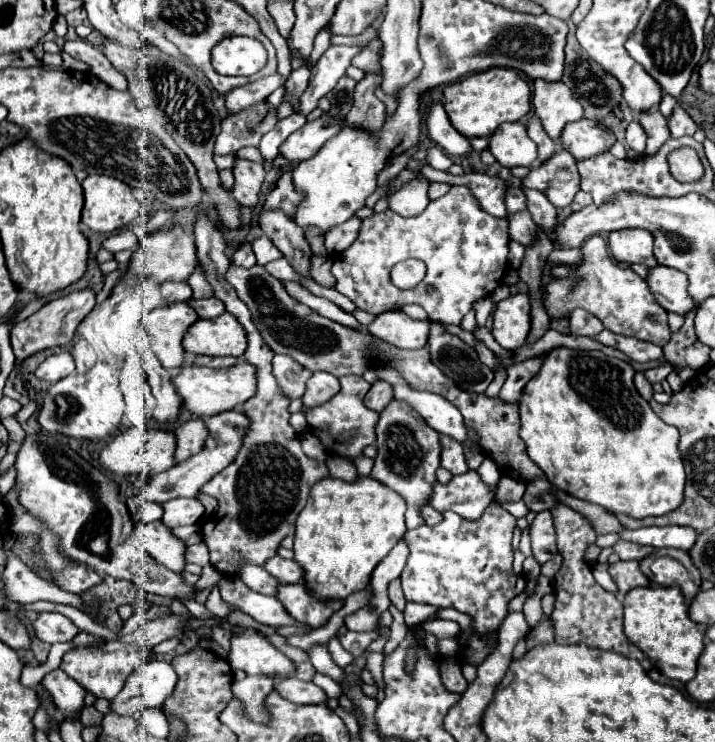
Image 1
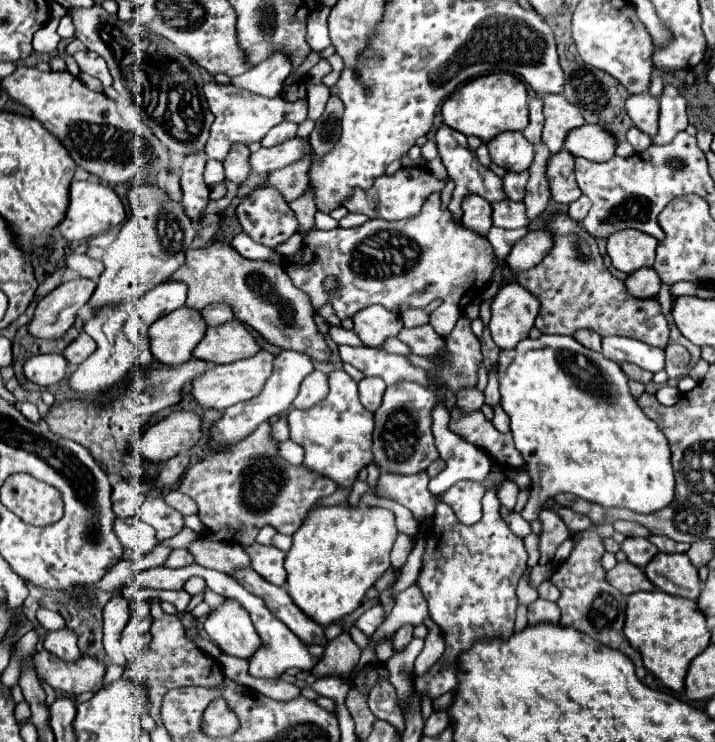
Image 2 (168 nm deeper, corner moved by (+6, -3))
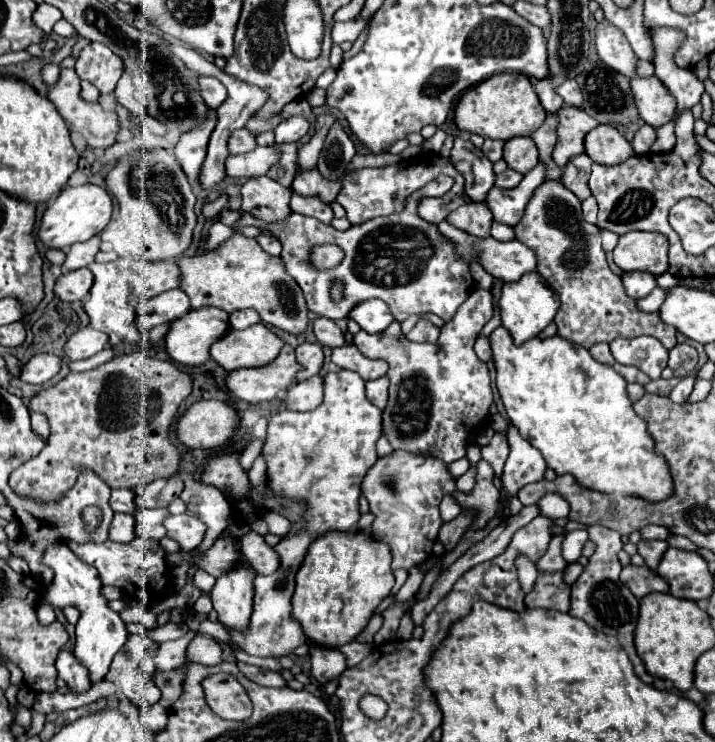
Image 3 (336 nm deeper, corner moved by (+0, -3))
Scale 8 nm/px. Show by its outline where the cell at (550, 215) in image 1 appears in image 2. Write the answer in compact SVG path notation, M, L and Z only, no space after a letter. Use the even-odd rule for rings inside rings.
M528 170L524 172L508 172L504 178L504 190L510 200L524 200L524 188L528 184Z

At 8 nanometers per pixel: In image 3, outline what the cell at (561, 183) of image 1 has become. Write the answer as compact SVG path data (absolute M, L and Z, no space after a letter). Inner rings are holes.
M580 154L576 158L572 158L562 172L562 182L566 188L570 188L580 200L586 200L590 196L590 188L588 188L588 178L590 178L590 170L592 168L592 160L586 154Z

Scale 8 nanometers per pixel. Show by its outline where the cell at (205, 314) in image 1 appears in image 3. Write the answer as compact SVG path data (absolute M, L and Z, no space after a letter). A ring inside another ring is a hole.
M240 310L240 312L232 312L230 314L230 326L236 328L236 330L248 328L248 326L258 324L258 322L260 322L260 316L254 310Z

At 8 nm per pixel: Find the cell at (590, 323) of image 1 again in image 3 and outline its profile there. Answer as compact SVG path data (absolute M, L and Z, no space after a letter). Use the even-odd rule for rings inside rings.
M594 344L594 346L590 348L590 354L592 354L592 358L598 360L600 364L608 364L608 366L614 364L614 358L612 358L612 354L610 354L608 344Z

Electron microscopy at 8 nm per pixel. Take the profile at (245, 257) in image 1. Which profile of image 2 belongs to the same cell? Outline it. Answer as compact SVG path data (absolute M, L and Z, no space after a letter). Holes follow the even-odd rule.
M246 232L238 234L230 244L232 244L232 248L234 248L240 256L244 256L244 258L248 258L248 260L266 260L268 256L274 254L274 250L264 248L262 244L256 244Z

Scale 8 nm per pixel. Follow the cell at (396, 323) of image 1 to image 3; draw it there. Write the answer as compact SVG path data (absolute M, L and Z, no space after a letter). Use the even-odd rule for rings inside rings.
M374 298L374 300L362 300L358 306L350 310L350 318L360 324L362 330L368 334L378 334L386 330L386 326L394 320L390 310L386 308L386 302Z

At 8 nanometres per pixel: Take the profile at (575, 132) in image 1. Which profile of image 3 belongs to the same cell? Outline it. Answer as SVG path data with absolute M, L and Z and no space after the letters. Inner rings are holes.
M596 126L586 134L586 154L596 164L614 166L634 156L634 150L632 144L616 128Z

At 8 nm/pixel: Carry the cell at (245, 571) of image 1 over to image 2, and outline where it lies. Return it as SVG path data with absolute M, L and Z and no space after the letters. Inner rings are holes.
M200 538L194 540L188 550L194 554L196 562L204 568L212 568L224 574L234 574L238 570L248 570L250 560L244 548L236 542L202 542Z

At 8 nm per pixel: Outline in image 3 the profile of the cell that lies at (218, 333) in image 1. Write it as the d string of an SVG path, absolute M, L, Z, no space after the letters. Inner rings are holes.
M254 324L244 330L230 330L210 348L212 360L228 372L238 368L260 368L276 360L284 342L264 324Z

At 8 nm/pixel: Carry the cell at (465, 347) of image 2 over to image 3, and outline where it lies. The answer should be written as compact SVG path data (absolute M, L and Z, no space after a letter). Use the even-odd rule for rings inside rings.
M476 288L458 308L456 316L442 328L438 344L416 344L406 340L398 322L392 322L380 334L368 334L360 330L354 336L354 344L362 354L366 354L368 358L380 358L388 362L386 376L390 378L390 400L388 406L384 408L382 424L384 424L384 434L388 436L394 450L408 450L422 456L434 456L444 460L446 464L466 456L466 446L472 436L472 430L476 432L478 428L482 428L482 424L488 420L488 410L492 406L488 368L474 354L474 342L478 338L478 332L492 318L492 312L494 312L492 294L488 290Z

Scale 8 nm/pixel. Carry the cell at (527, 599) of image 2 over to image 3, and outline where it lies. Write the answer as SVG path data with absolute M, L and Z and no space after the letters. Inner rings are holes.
M562 534L552 536L548 552L536 562L540 572L558 572L558 570L566 568L566 560L562 558L562 540L564 540Z

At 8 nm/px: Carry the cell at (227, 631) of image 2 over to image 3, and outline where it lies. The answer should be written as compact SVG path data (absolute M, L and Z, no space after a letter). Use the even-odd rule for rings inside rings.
M238 564L234 572L226 572L214 584L210 592L214 610L220 616L220 624L234 630L244 630L252 614L256 570L250 564Z

